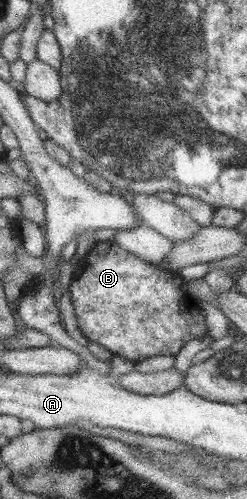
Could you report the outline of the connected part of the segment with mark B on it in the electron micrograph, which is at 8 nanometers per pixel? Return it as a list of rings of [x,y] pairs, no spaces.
[[[106,240],[97,242],[90,247],[90,250],[85,254],[85,257],[80,259],[80,263],[72,273],[68,292],[69,296],[71,296],[71,305],[73,306],[76,322],[81,333],[88,339],[88,341],[94,341],[101,347],[107,349],[112,355],[123,355],[127,361],[135,362],[156,355],[175,356],[179,349],[181,349],[181,346],[184,346],[189,340],[209,336],[203,315],[201,315],[200,301],[187,289],[186,280],[172,270],[163,269],[163,267],[159,267],[159,265],[150,264],[149,262],[135,257],[133,253],[129,253],[129,251],[125,251],[122,247],[115,245],[113,241]]]

